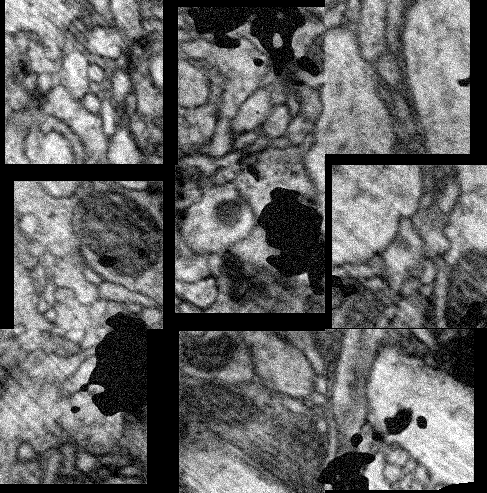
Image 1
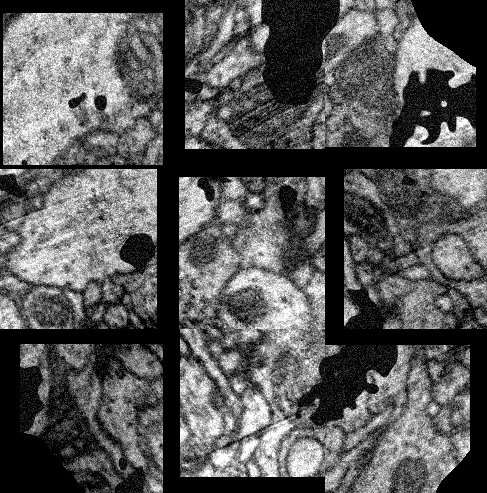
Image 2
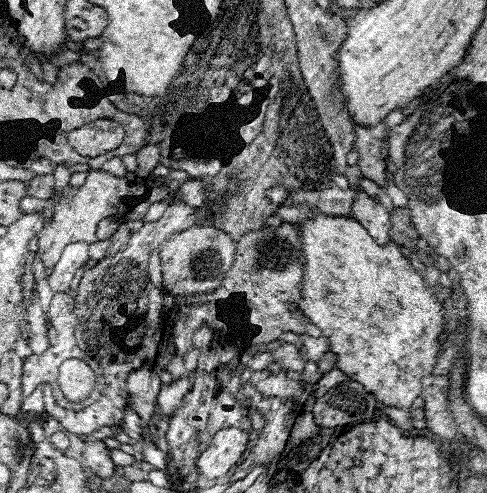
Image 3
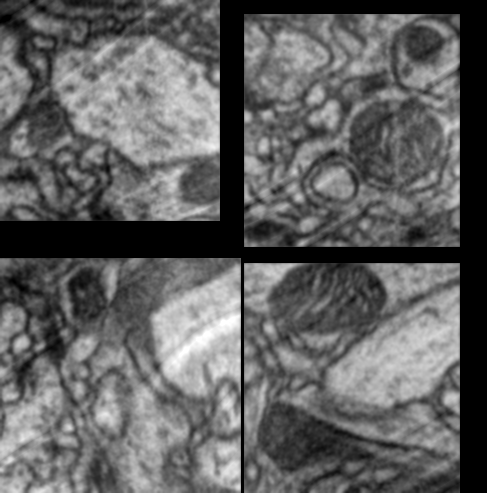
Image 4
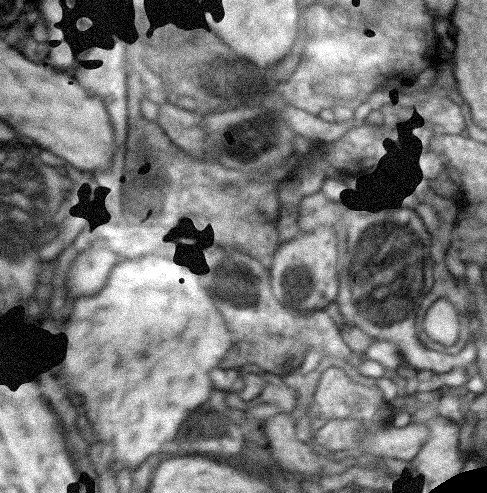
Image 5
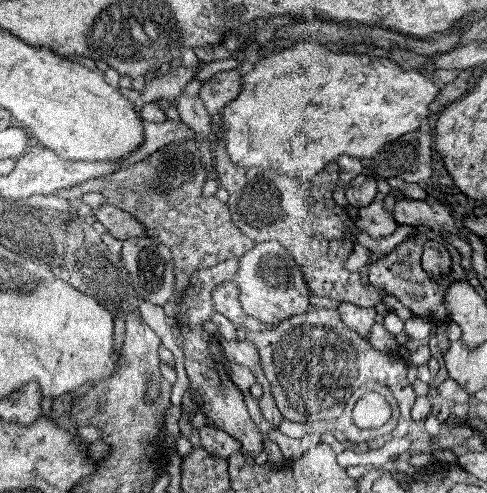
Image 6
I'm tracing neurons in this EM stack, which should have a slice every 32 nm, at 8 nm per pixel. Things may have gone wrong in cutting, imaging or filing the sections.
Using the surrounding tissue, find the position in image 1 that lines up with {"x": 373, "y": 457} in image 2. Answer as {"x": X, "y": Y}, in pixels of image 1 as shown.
{"x": 24, "y": 266}

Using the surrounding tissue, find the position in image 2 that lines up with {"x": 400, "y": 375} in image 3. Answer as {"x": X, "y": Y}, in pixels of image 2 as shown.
{"x": 37, "y": 252}

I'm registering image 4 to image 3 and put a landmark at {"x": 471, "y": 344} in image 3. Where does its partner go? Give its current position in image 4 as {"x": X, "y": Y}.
{"x": 117, "y": 3}

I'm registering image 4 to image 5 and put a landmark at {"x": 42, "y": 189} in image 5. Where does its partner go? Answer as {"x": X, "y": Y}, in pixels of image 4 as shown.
{"x": 323, "y": 324}

